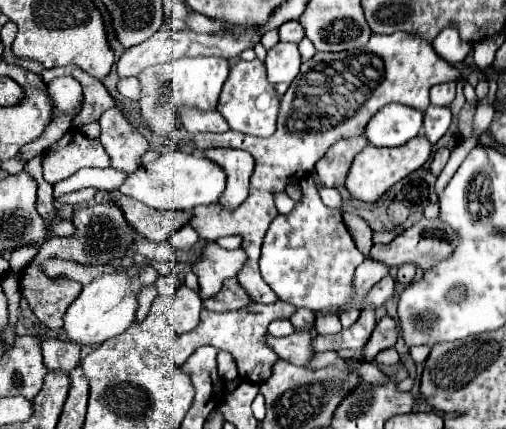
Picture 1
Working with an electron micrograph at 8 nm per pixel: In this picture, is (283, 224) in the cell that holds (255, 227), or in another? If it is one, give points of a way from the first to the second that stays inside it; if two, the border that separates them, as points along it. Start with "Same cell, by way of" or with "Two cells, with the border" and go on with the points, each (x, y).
Two cells, with the border (278, 214), (267, 230), (260, 255), (261, 276), (271, 287), (271, 290), (277, 294), (278, 301)

